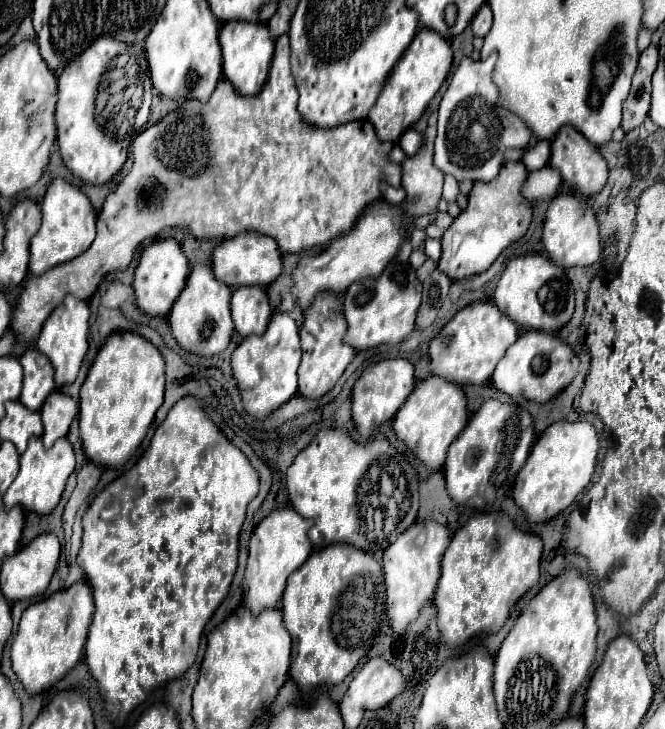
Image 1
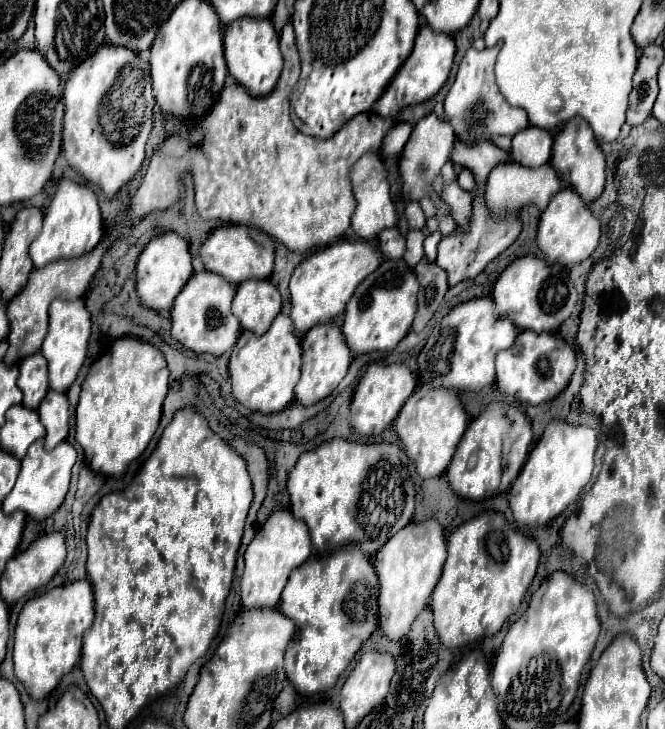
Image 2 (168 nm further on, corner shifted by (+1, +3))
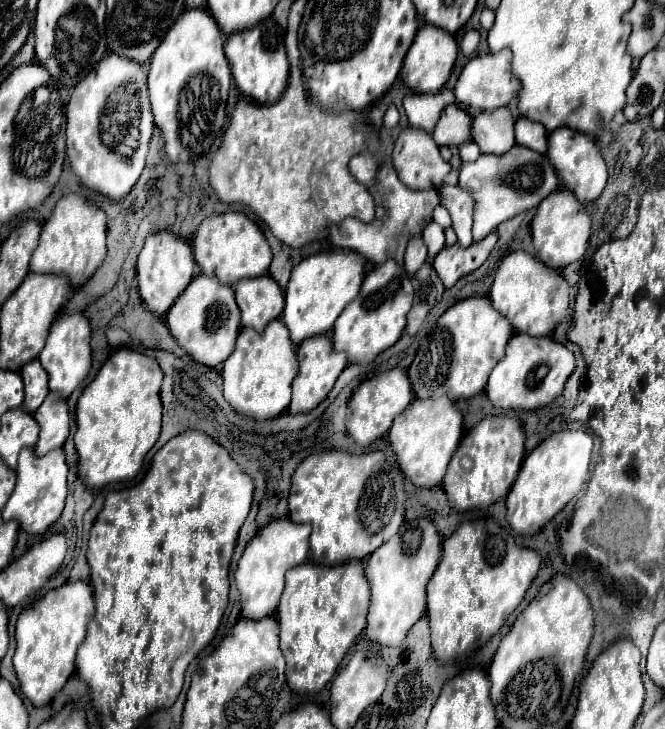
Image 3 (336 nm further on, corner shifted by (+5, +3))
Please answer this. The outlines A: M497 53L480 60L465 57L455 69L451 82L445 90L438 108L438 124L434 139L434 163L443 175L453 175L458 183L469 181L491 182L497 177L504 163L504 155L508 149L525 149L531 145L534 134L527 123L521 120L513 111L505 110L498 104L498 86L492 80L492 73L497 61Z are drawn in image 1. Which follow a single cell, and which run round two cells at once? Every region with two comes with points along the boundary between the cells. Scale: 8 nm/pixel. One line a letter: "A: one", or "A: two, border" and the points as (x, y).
A: one

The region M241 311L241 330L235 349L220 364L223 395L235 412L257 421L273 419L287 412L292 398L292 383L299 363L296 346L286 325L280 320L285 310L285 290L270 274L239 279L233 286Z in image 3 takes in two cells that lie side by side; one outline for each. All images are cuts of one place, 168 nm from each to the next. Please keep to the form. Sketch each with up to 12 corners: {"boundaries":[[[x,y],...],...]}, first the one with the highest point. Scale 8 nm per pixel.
{"boundaries":[[[270,274],[233,286],[241,328],[263,332],[285,310],[285,290]],[[280,319],[241,328],[223,395],[257,421],[287,412],[299,363]]]}

